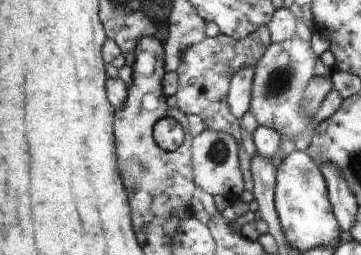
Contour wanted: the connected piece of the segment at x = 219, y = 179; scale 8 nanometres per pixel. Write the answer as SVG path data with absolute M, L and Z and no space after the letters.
M205 129L204 132L193 138L192 160L194 182L200 190L207 192L213 197L223 196L229 202L241 199L244 193L244 180L240 170L240 158L238 158L238 142L224 132Z

